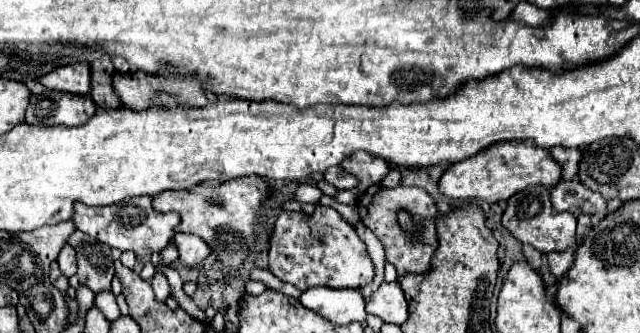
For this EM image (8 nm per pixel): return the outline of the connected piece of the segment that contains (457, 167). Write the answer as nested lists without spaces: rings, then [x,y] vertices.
[[[523,139],[523,141],[495,143],[483,149],[481,153],[477,153],[477,157],[469,157],[459,163],[453,163],[443,173],[439,181],[439,191],[447,199],[455,199],[455,201],[477,199],[477,201],[487,201],[487,203],[501,203],[531,185],[553,187],[559,181],[561,181],[561,165],[553,161],[551,153],[543,147],[537,147],[533,139]]]

